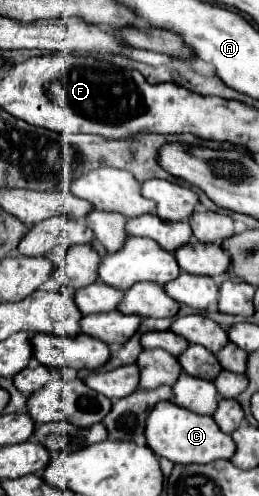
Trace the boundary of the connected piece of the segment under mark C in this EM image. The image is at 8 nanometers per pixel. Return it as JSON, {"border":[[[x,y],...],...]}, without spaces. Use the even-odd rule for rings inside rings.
{"border":[[[159,402],[155,410],[151,410],[145,436],[149,448],[173,464],[209,464],[215,460],[231,460],[231,454],[235,454],[233,438],[223,434],[211,416],[193,414],[173,402]]]}

